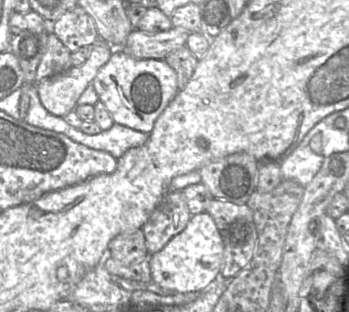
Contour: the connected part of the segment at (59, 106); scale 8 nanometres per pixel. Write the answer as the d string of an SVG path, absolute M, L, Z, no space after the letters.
M98 39L91 45L89 57L84 64L70 67L38 82L37 94L43 107L58 117L64 117L75 110L79 97L107 63L113 50L110 45Z

